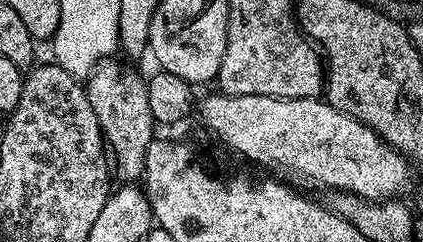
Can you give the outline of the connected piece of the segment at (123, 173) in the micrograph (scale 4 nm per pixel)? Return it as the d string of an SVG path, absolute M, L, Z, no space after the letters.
M116 57L100 59L86 80L86 90L114 164L115 182L132 185L143 176L146 149L154 138L154 120L150 111L150 98L147 97L148 85L145 76L123 67L118 60Z

